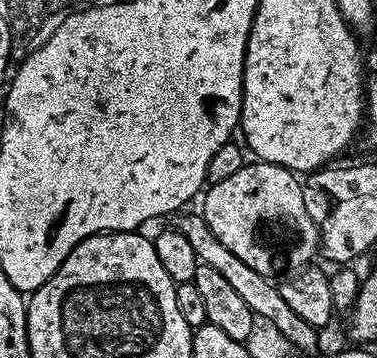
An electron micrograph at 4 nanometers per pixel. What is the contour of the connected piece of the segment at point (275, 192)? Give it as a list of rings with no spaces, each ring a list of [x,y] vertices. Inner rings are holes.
[[[249,162],[231,178],[209,184],[204,193],[203,215],[215,238],[235,258],[243,258],[251,270],[270,278],[276,277],[276,272],[288,273],[312,265],[313,255],[319,252],[319,224],[305,205],[306,189],[297,180],[294,173],[278,164]]]

